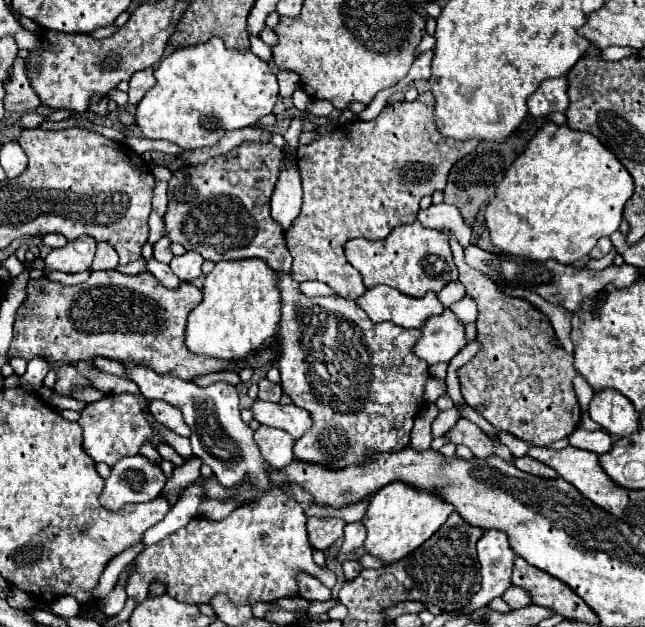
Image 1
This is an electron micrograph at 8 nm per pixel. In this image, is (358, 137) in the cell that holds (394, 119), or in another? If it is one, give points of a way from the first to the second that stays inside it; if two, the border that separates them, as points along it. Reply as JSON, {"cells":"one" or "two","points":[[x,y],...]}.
{"cells":"one","points":[[363,139]]}

